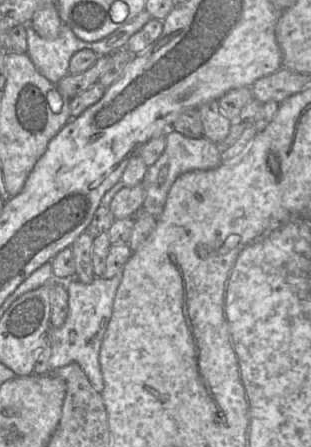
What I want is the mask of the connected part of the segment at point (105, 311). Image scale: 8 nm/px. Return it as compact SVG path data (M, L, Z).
M121 275L113 278L96 278L91 283L80 282L76 277L56 280L64 282L68 291L68 314L61 326L49 330L48 344L52 350L48 360L49 370L77 363L84 370L92 386L101 393L104 380L99 353L112 317L114 298L121 282Z

